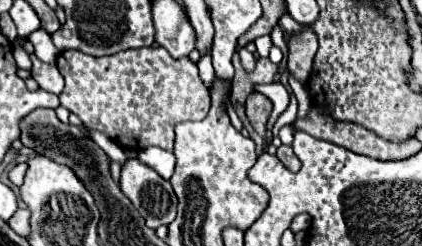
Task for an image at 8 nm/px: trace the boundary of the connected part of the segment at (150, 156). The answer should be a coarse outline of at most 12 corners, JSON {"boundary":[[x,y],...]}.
{"boundary":[[159,147],[143,149],[137,159],[163,179],[173,175],[175,155]]}

